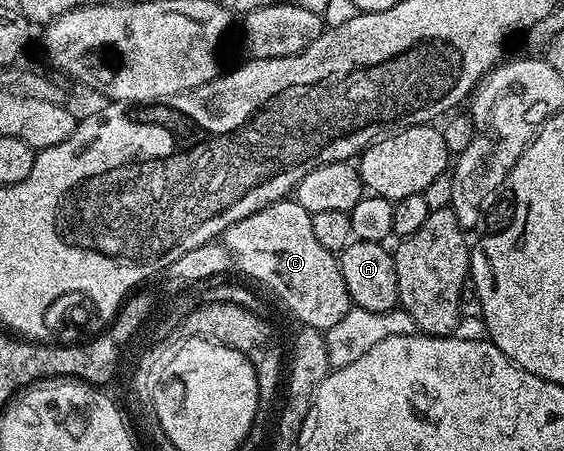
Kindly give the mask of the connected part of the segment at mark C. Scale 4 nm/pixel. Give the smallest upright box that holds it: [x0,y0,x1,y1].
[223,198,351,330]

